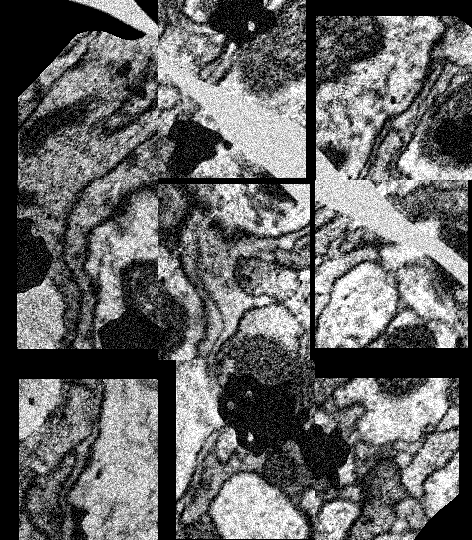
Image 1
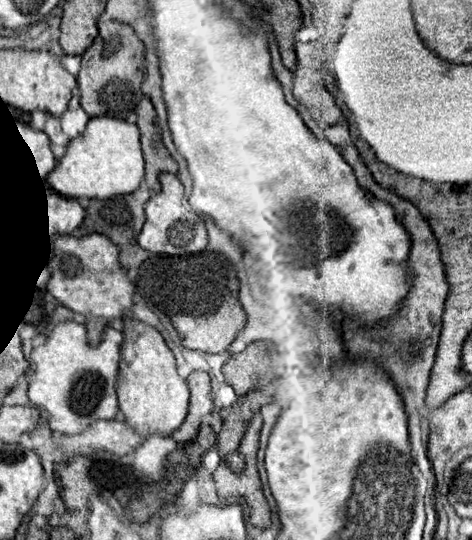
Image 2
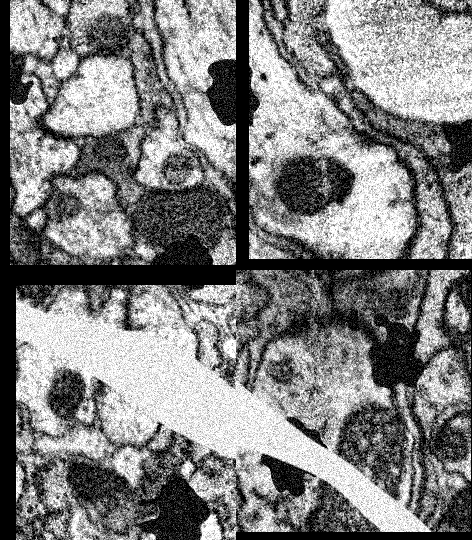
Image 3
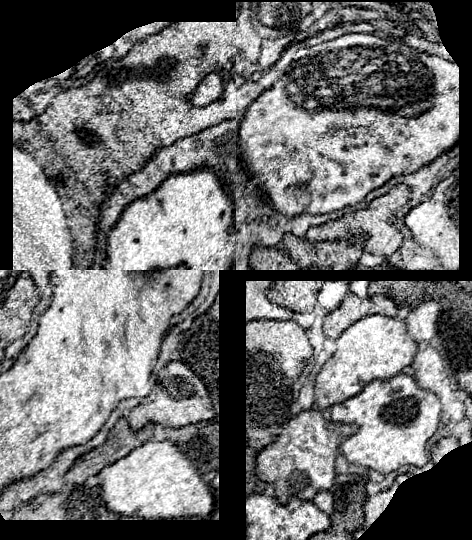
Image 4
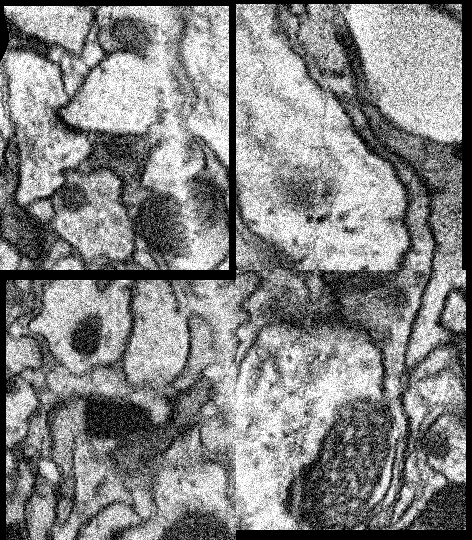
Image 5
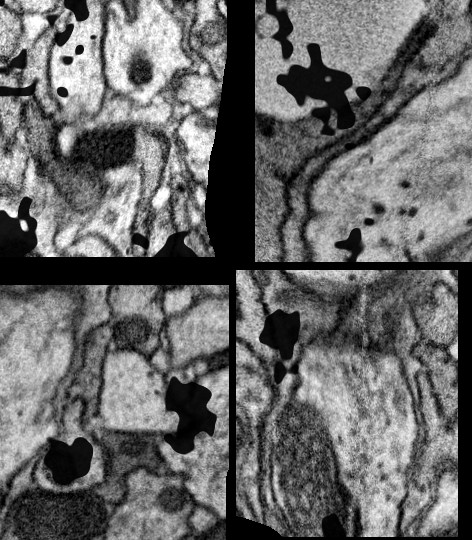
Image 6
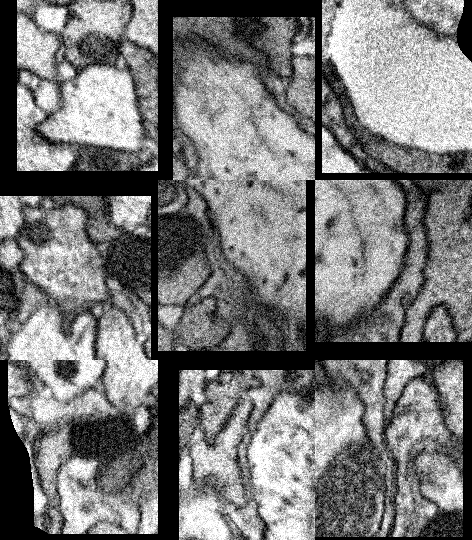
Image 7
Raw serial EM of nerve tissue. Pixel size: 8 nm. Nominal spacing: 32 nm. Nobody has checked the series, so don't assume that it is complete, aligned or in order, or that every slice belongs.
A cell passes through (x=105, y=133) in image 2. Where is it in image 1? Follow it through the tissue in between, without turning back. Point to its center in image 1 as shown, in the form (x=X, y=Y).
(x=251, y=511)

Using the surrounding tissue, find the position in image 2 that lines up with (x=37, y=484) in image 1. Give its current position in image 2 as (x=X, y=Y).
(x=298, y=21)

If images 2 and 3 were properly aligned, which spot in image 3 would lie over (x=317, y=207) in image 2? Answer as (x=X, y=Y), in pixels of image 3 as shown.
(x=316, y=155)

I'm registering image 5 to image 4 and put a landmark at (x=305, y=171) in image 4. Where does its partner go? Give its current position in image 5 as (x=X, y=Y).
(x=286, y=368)

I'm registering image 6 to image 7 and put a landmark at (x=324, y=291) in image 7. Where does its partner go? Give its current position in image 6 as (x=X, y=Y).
(x=343, y=277)

